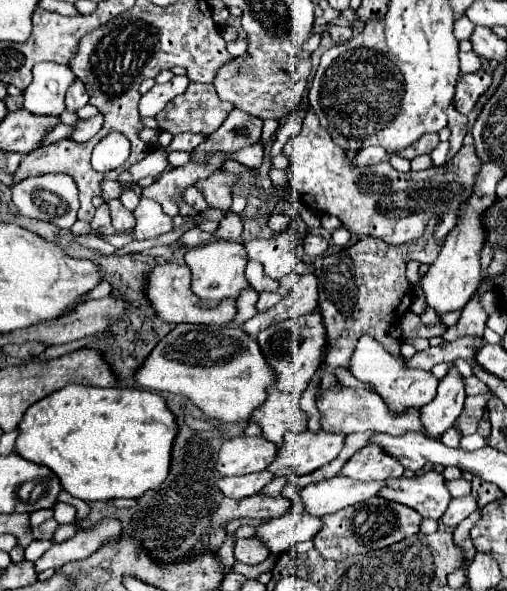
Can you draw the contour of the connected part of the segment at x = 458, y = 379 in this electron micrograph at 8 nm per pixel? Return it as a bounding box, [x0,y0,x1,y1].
[422,365,464,439]

